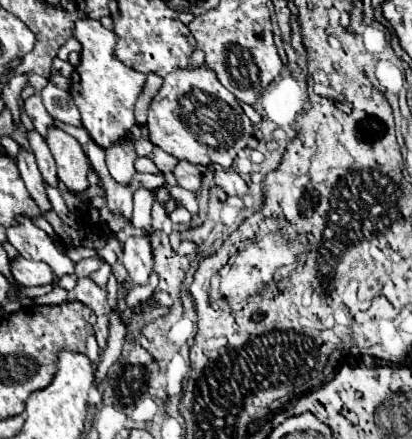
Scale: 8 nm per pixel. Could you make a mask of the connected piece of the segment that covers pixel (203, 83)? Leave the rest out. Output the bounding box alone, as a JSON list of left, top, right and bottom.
[147,67,253,169]

